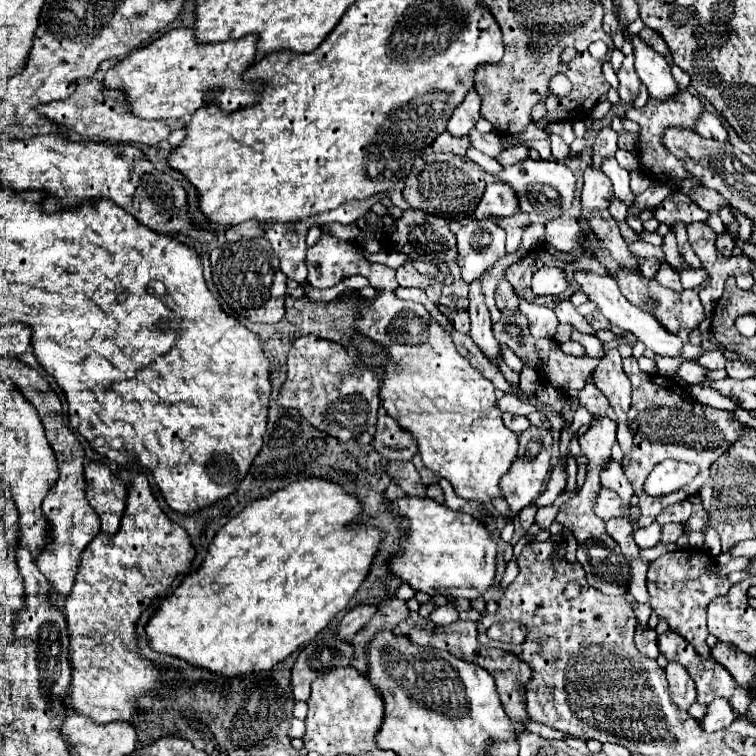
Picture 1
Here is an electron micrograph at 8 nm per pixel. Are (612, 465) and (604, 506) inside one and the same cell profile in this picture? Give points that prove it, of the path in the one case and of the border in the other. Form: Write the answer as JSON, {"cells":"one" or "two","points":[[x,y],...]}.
{"cells":"two","points":[[600,485],[606,486],[607,488],[614,490],[619,495],[622,509],[624,509],[624,514]]}

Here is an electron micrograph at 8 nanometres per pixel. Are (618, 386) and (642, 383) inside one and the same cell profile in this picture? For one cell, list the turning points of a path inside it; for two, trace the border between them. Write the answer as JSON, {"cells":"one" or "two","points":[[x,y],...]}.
{"cells":"two","points":[[622,360],[625,374],[630,378],[632,386],[627,424],[633,437],[633,450],[624,455]]}

